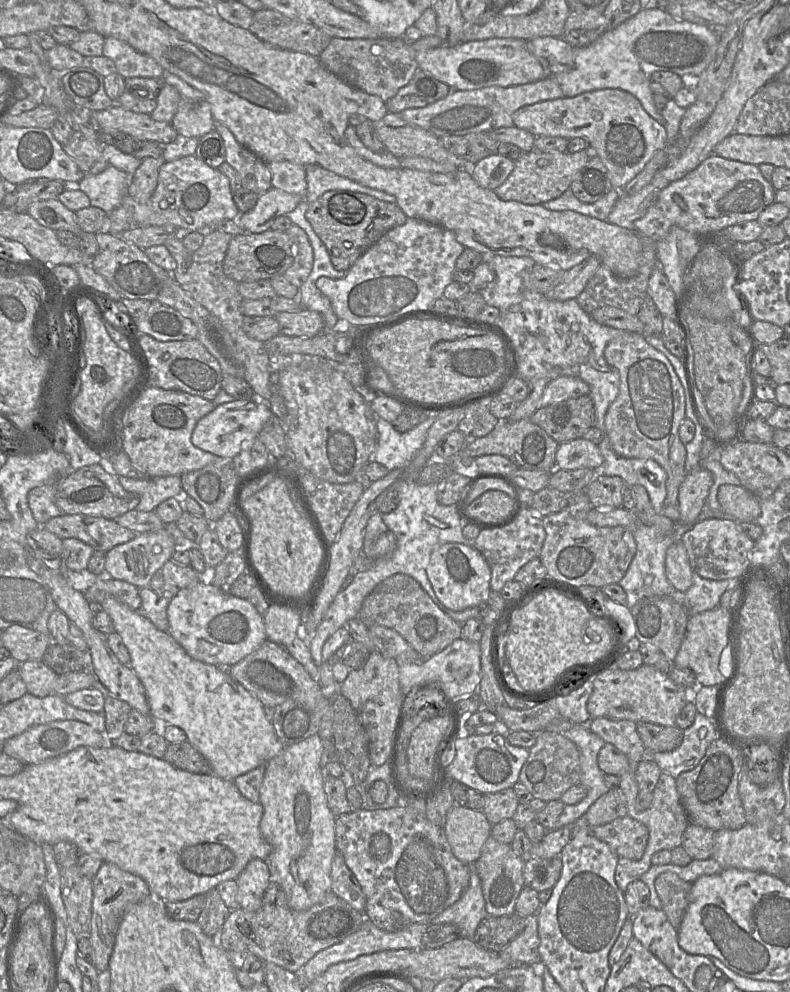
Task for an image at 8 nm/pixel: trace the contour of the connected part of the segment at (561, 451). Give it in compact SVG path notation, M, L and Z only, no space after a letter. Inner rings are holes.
M582 437L559 444L556 453L556 467L563 470L596 469L603 462L598 444Z

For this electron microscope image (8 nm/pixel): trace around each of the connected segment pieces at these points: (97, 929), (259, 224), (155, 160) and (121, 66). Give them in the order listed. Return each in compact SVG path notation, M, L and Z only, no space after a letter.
M104 862L93 877L92 915L88 938L94 953L94 966L101 972L108 968L116 933L125 911L133 904L154 897L147 883L139 876L117 865Z
M271 188L259 195L253 209L238 216L237 222L245 232L261 233L270 229L273 221L293 211L304 200L303 196Z
M162 155L144 158L131 177L127 194L139 204L150 200L157 186L159 169L165 162Z
M115 37L105 38L102 55L115 63L116 72L123 78L158 78L165 74L165 70L152 57L138 52Z

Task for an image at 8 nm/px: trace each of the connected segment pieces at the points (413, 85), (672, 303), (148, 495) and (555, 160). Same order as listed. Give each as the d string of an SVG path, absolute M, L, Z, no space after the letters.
M418 68L412 79L386 101L389 112L400 113L410 108L424 107L444 98L451 88Z
M659 264L649 277L647 294L652 298L663 317L679 321L676 296Z
M125 476L118 477L122 487L139 497L135 510L151 512L169 498L180 498L183 495L180 476L163 476L146 479L134 479Z
M536 150L524 152L515 161L514 169L508 178L494 192L503 201L517 201L527 205L548 202L558 198L569 189L573 178L588 160L586 150L575 153Z

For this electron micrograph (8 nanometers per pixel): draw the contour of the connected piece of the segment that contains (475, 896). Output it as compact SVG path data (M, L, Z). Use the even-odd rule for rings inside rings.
M472 865L467 889L458 901L441 912L431 924L452 924L457 927L460 937L473 939L478 924L487 915L481 880Z

